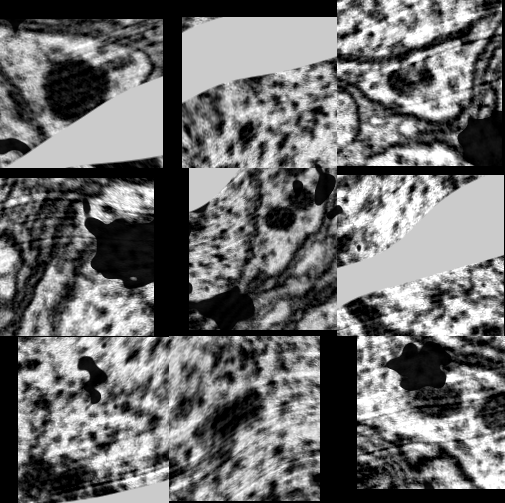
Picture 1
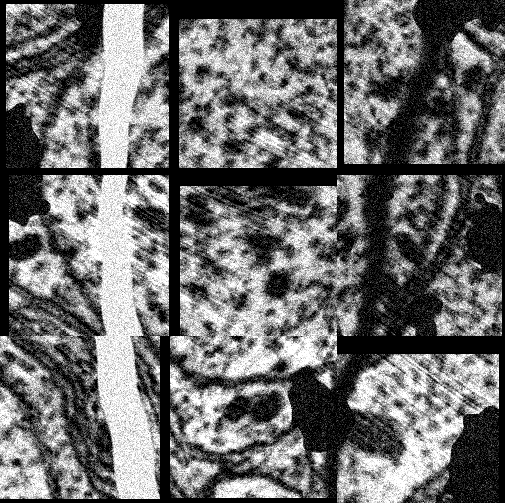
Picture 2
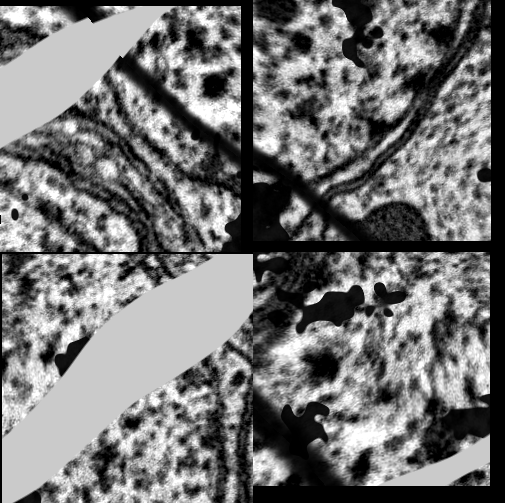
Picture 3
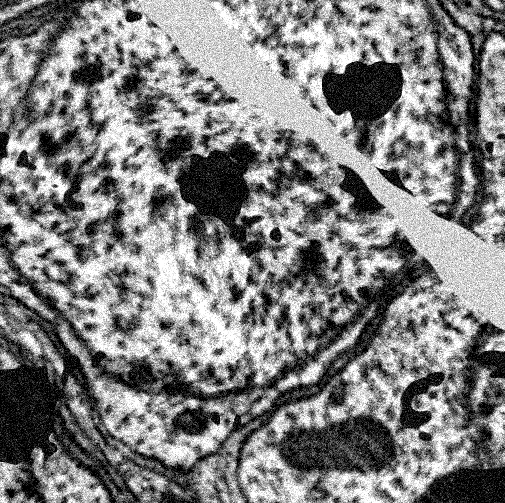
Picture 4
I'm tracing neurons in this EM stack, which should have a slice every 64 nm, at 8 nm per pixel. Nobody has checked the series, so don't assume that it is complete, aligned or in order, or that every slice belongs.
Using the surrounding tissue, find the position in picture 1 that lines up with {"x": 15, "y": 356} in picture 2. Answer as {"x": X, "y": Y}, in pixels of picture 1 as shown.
{"x": 98, "y": 205}

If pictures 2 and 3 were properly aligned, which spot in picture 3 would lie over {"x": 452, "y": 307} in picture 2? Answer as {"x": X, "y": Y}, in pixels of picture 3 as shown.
{"x": 475, "y": 84}

